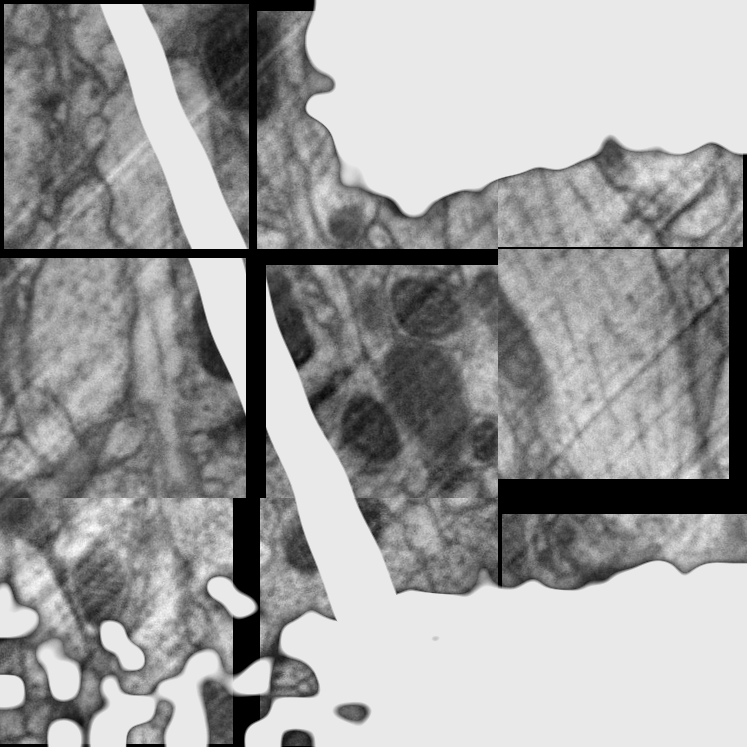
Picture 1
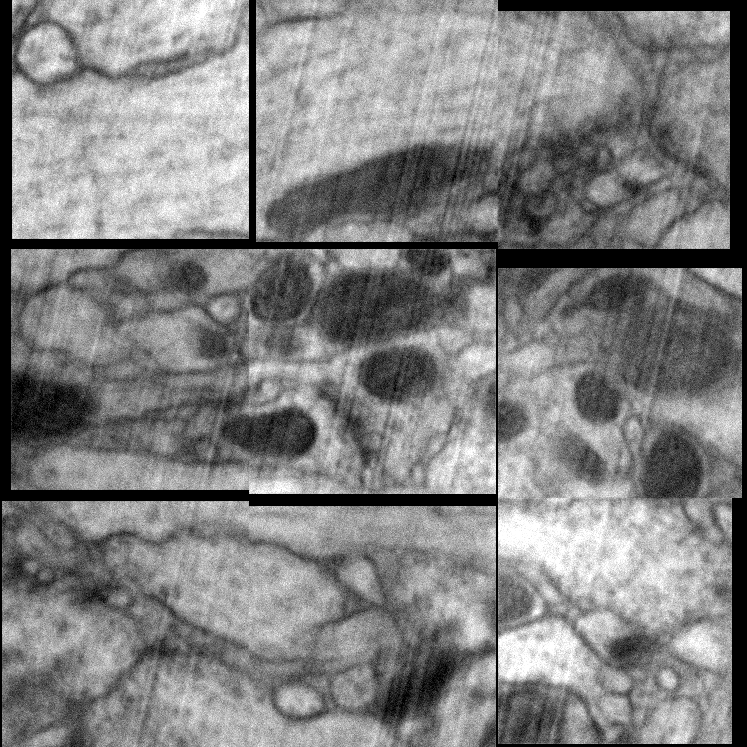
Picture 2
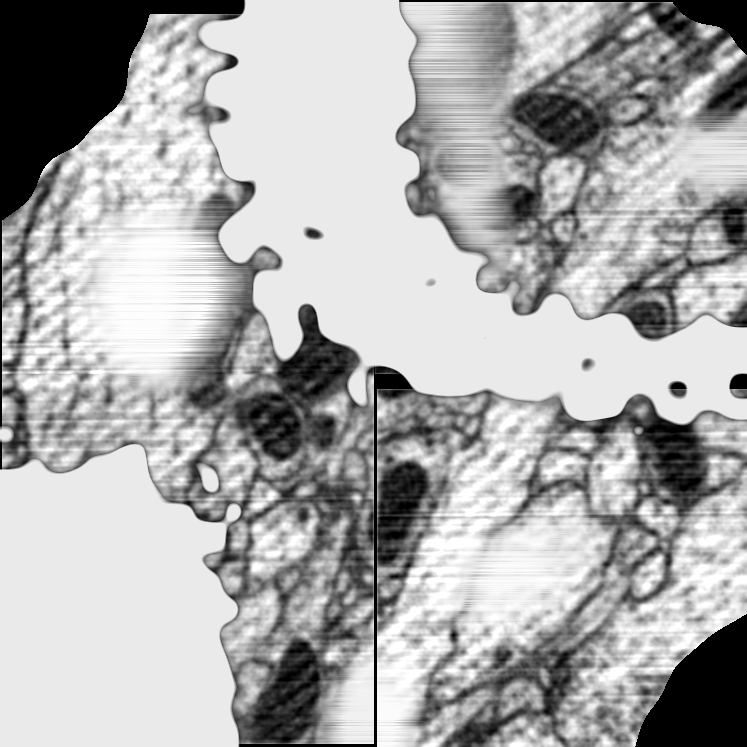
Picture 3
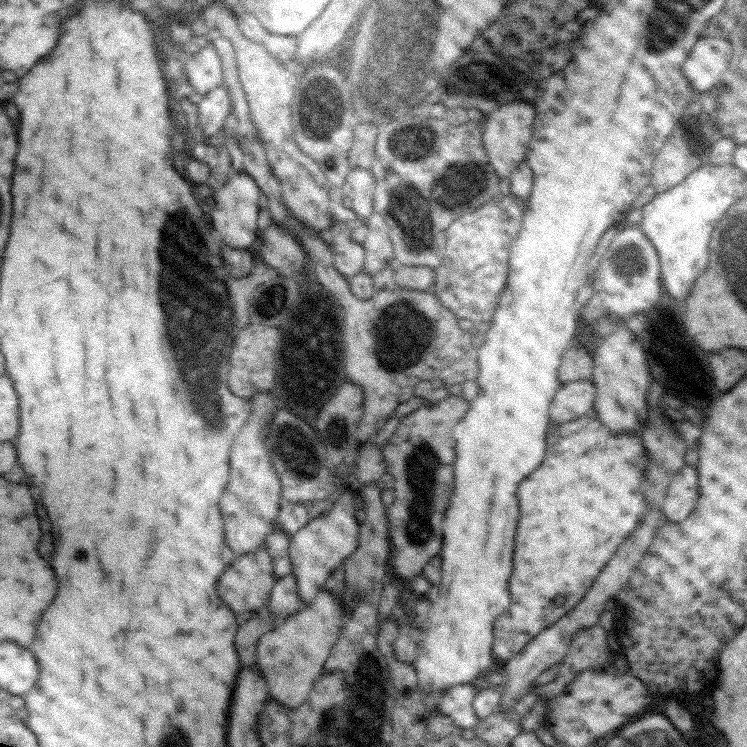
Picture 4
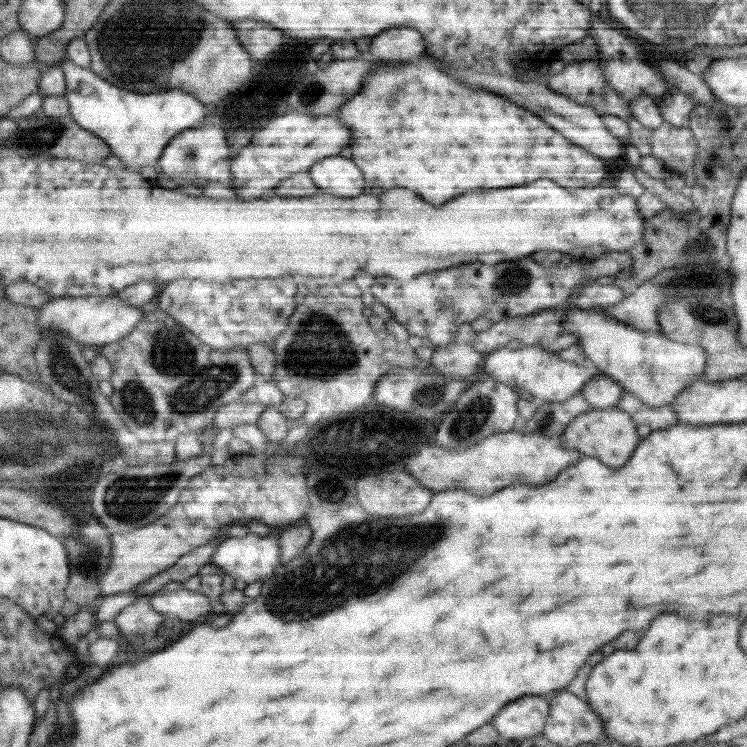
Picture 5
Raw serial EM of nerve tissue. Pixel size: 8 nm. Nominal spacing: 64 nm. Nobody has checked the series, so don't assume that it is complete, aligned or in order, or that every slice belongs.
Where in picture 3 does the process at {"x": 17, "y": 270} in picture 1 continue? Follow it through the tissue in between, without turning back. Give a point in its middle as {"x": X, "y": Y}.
{"x": 523, "y": 693}

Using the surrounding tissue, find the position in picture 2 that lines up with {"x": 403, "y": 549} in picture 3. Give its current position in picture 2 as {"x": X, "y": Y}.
{"x": 245, "y": 449}

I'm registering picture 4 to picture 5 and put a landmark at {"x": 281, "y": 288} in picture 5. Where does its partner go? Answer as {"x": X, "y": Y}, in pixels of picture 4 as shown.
{"x": 482, "y": 310}

